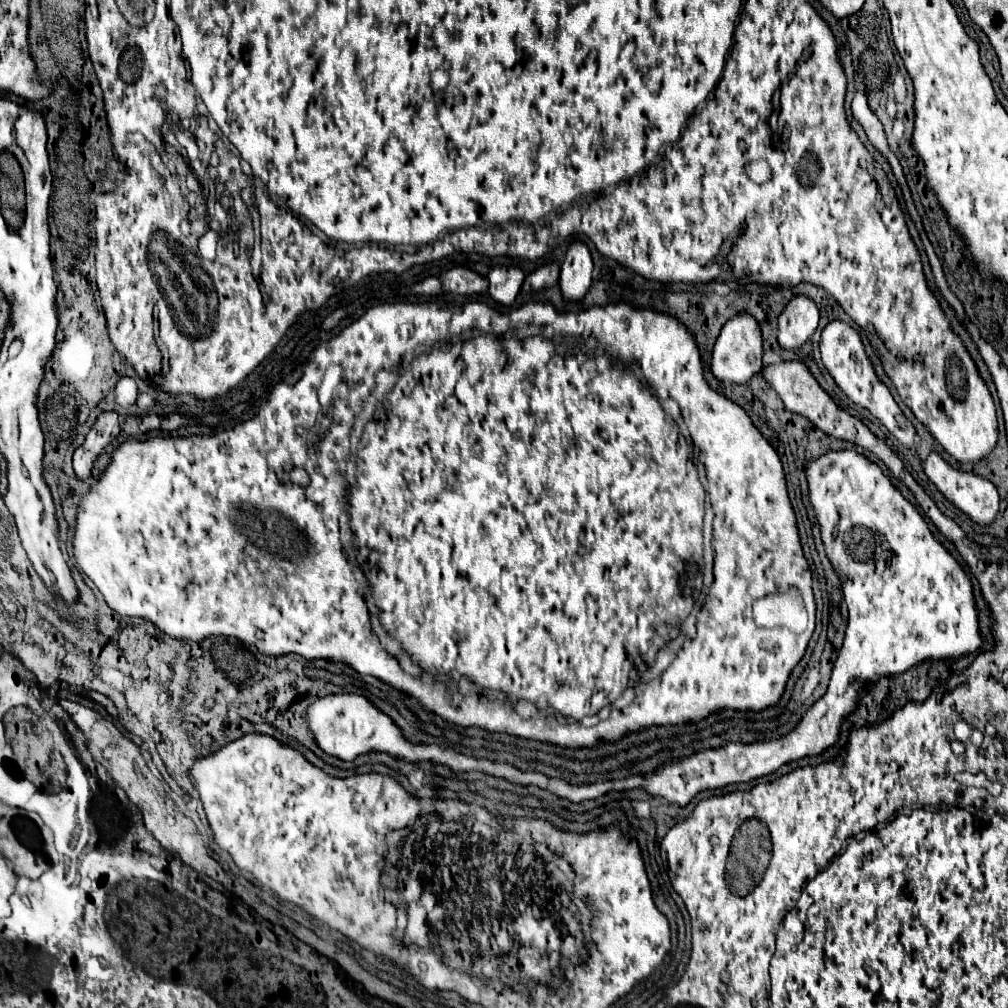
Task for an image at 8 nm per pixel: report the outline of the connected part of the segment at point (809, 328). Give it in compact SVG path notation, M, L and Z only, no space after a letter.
M794 296L780 314L778 342L782 348L800 348L808 342L818 326L818 306L812 298Z

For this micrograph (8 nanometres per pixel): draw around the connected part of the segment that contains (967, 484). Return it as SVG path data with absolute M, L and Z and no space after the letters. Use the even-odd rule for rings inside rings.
M932 452L926 460L924 460L924 472L928 474L928 478L938 486L938 490L948 496L948 500L952 500L958 508L962 508L970 518L974 518L978 524L988 526L996 516L998 516L998 492L996 486L992 482L986 482L986 478L976 476L974 472L966 472L962 468L954 468L952 464L948 464L938 452Z

